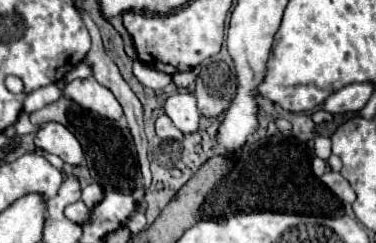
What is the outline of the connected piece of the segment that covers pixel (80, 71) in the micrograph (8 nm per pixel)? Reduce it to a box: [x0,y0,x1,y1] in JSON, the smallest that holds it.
[65,61,91,83]

